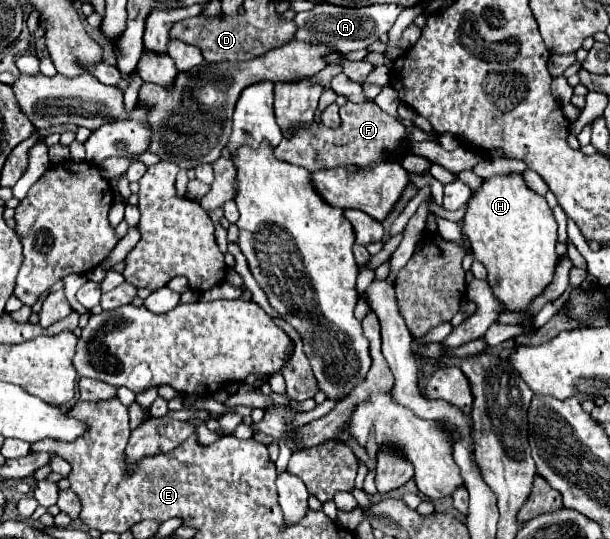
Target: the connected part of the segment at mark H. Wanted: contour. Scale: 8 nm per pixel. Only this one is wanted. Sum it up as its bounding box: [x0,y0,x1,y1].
[463,173,557,311]

